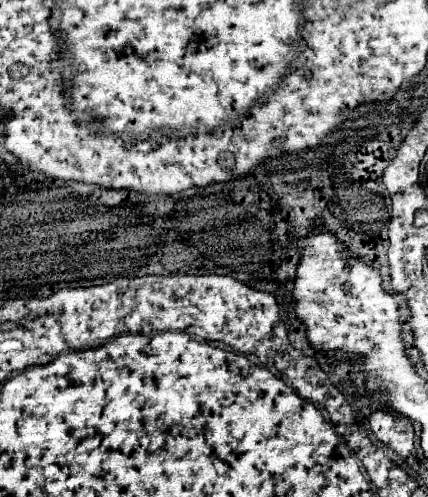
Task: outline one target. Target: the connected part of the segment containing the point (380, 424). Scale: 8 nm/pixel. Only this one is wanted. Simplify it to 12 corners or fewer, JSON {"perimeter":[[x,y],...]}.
{"perimeter":[[378,410],[370,428],[380,442],[406,458],[412,422]]}

